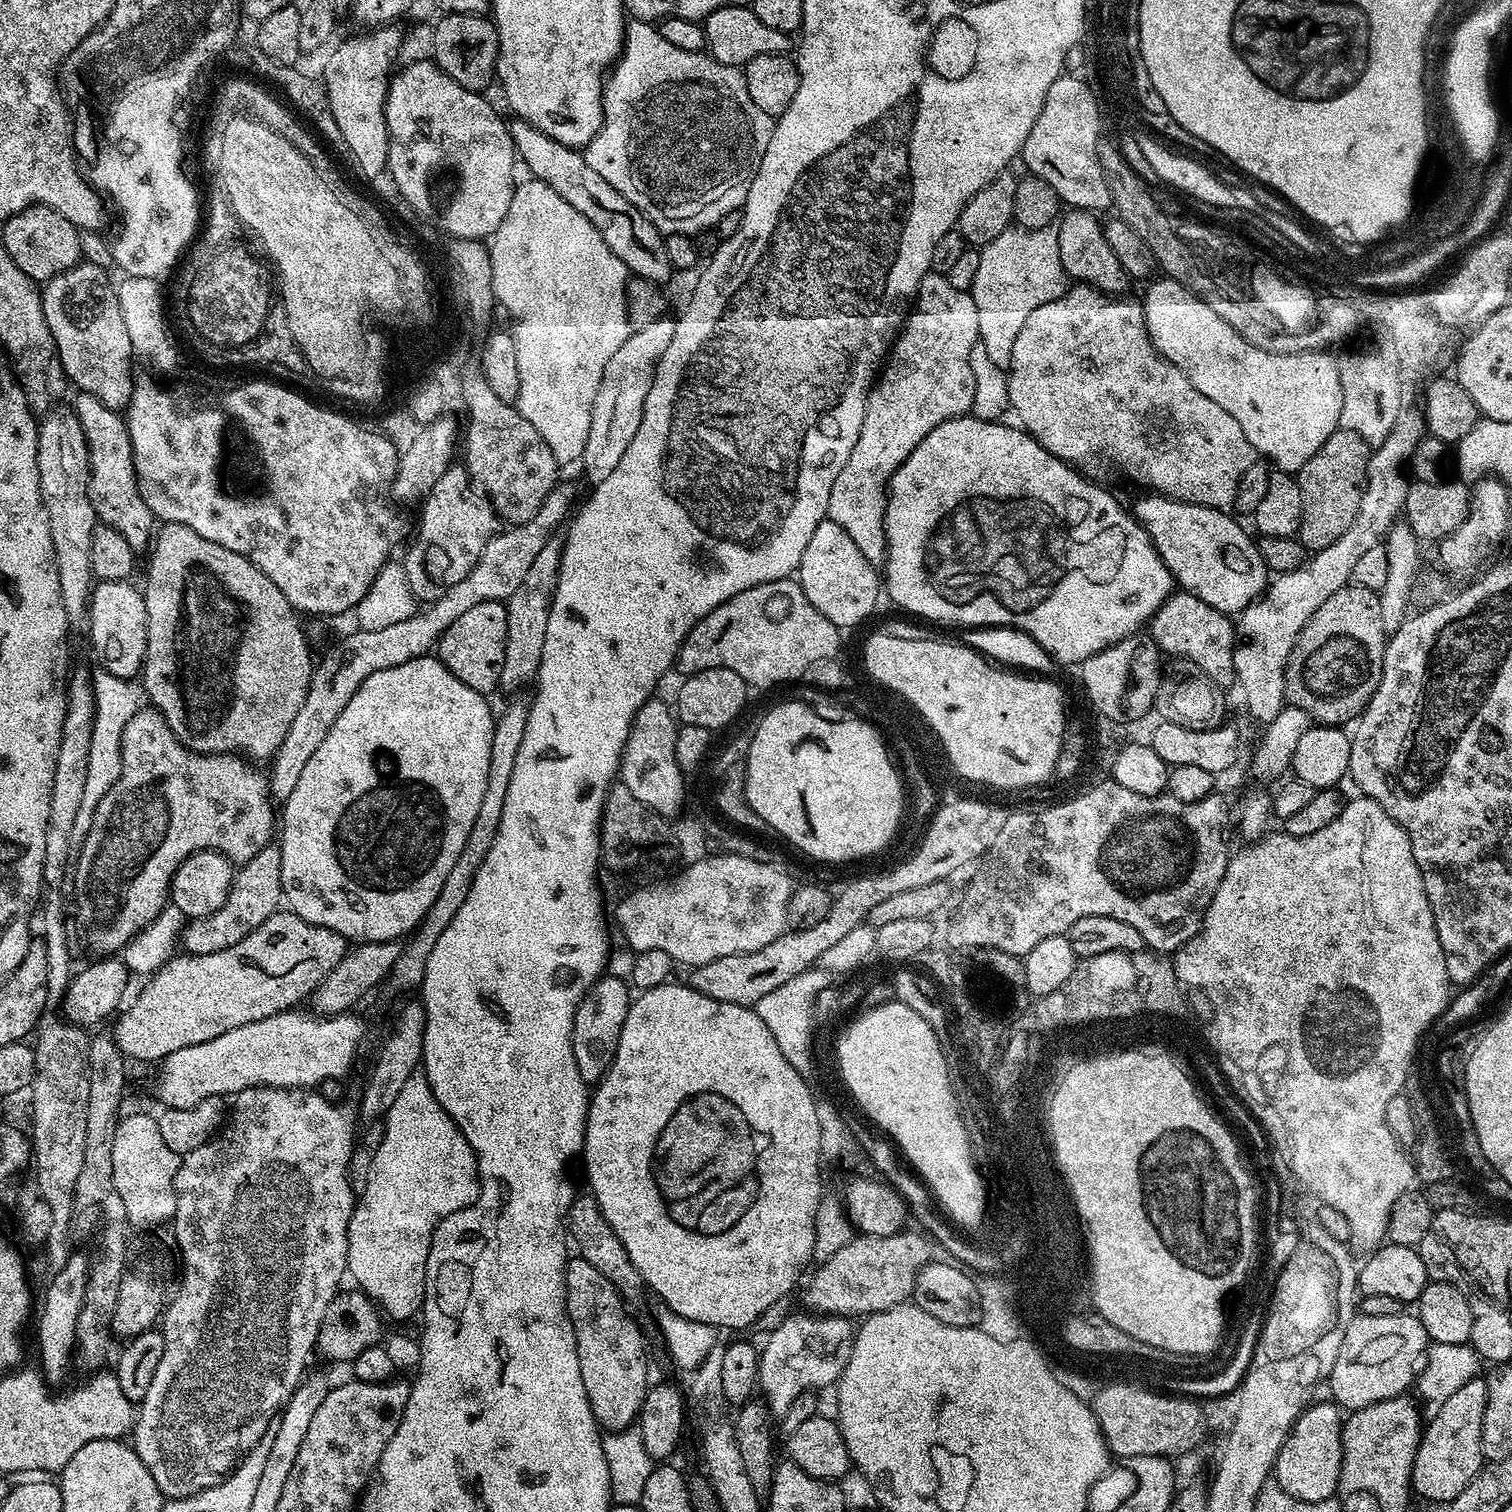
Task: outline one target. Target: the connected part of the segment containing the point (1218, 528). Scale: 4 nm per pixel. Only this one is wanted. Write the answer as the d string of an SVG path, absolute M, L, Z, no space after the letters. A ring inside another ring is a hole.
M1159 494L1144 495L1148 496L1142 497L1134 507L1136 521L1148 531L1156 553L1160 555L1162 562L1166 562L1173 581L1183 591L1202 598L1202 602L1214 606L1214 610L1229 614L1240 614L1263 596L1270 583L1270 573L1264 565L1257 541L1251 540L1244 533L1243 526L1228 517L1227 511L1207 508L1201 504L1187 504L1181 500L1169 500L1167 496Z

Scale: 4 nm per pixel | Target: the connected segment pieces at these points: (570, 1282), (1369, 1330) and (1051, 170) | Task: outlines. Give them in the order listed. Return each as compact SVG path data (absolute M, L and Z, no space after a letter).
M581 1258L568 1261L566 1282L566 1310L574 1326L574 1338L578 1346L578 1370L582 1370L582 1386L586 1386L586 1398L596 1423L609 1433L620 1432L637 1423L642 1402L650 1387L648 1380L648 1352L644 1349L644 1336L628 1313L629 1305L609 1279L594 1266Z
M1412 1314L1370 1318L1353 1315L1346 1326L1338 1358L1326 1384L1332 1387L1331 1399L1341 1409L1355 1410L1403 1396L1417 1383L1417 1377L1427 1364L1430 1341L1420 1321Z
M1062 74L1046 90L1042 110L1022 149L1022 163L1031 175L1048 183L1069 209L1107 209L1112 199L1098 163L1100 108L1095 94L1078 77L1068 75Z

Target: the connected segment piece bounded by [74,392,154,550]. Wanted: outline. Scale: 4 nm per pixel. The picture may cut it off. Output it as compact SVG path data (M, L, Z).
M80 392L77 397L74 411L88 443L88 493L96 511L96 519L99 523L118 530L118 534L122 534L122 538L126 538L132 548L143 549L143 544L145 547L153 539L154 517L138 490L132 461L132 443L126 422L120 418L121 413L117 409L98 402L94 394Z

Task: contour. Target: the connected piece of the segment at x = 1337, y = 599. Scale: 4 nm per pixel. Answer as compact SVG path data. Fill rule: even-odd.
M1340 588L1318 606L1296 639L1285 666L1285 701L1306 710L1316 724L1344 726L1347 720L1355 721L1378 690L1385 643L1379 595L1369 588Z

